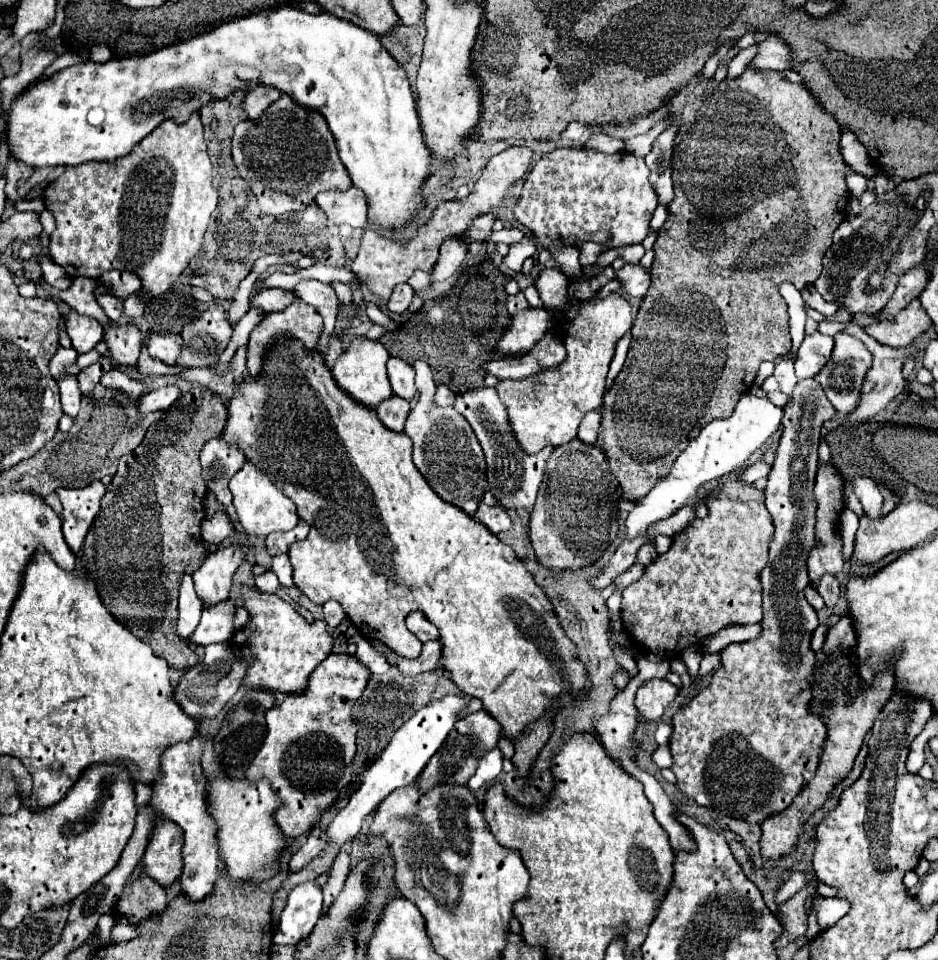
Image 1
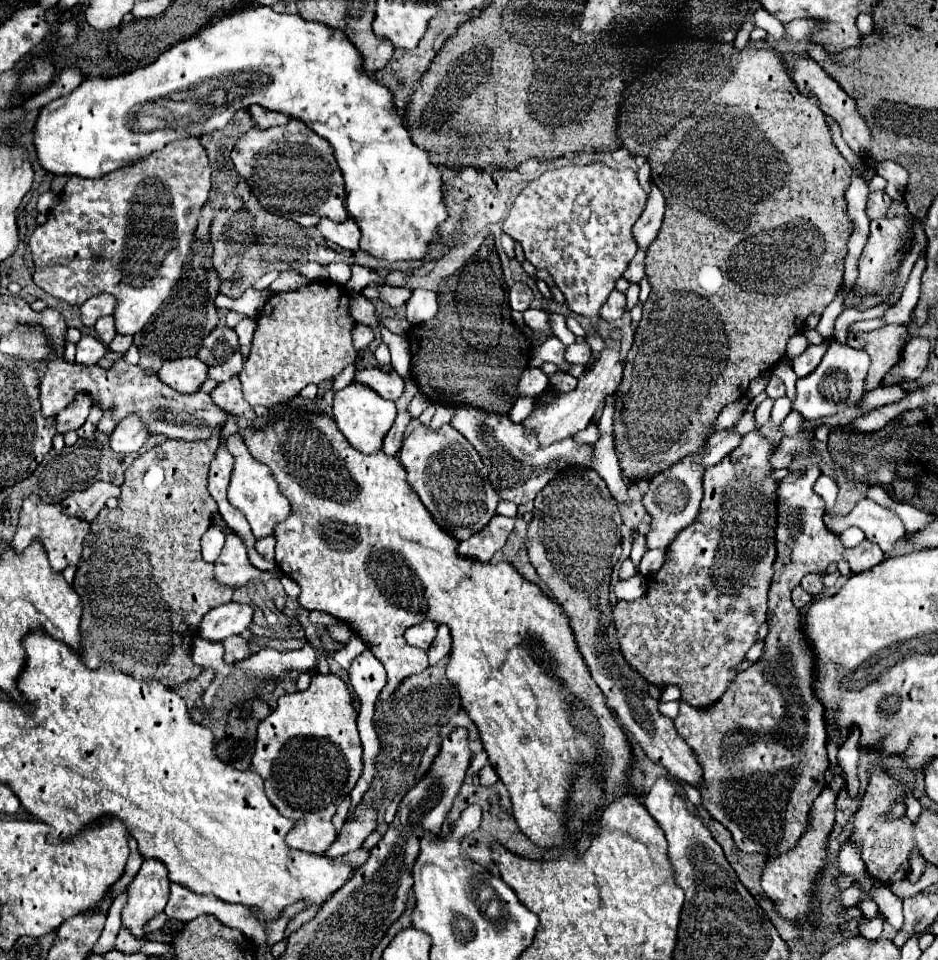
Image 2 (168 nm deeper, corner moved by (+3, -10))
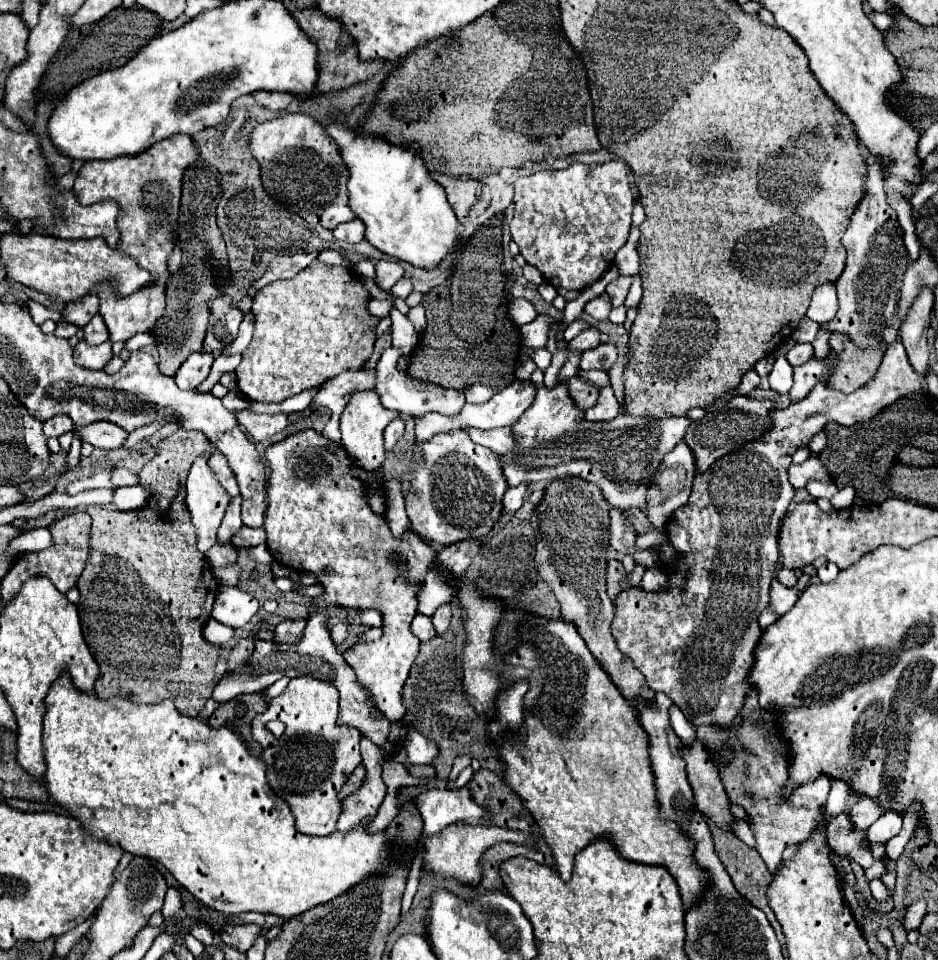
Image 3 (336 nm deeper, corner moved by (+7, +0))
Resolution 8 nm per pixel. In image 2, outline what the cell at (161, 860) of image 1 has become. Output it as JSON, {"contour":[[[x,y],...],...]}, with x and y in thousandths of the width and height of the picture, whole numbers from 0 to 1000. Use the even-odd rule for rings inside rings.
{"contour":[[[154,895],[136,926],[136,941],[130,949],[130,966],[139,968],[143,976],[154,976],[154,961],[175,949],[179,934],[181,916],[175,899],[168,895]]]}

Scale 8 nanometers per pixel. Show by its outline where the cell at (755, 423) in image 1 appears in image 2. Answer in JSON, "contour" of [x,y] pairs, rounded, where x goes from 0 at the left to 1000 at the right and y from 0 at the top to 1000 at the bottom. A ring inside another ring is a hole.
{"contour":[[[783,445],[770,447],[770,449],[761,451],[761,453],[753,459],[751,468],[746,470],[748,486],[751,486],[751,489],[757,489],[757,486],[761,486],[763,482],[768,482],[772,476],[776,476],[776,474],[791,461],[791,457],[793,457],[793,455],[791,455],[789,451],[785,451]]]}

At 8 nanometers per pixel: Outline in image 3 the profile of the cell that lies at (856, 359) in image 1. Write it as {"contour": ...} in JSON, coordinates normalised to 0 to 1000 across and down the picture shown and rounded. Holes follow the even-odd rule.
{"contour":[[[864,374],[859,380],[846,382],[846,401],[842,405],[842,418],[857,416],[866,403],[878,395],[878,374]]]}

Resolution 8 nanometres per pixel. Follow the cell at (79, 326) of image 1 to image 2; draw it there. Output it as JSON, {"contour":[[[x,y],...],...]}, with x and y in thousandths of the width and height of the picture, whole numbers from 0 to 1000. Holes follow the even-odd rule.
{"contour":[[[87,349],[87,353],[81,357],[81,378],[100,380],[109,374],[113,368],[113,361],[98,349]]]}

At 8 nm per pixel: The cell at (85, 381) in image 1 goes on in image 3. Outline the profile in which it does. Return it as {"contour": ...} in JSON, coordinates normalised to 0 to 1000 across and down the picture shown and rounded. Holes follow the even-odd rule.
{"contour":[[[60,432],[51,441],[47,441],[47,453],[49,455],[64,455],[64,453],[77,449],[77,445],[79,445],[79,441],[72,432]]]}

